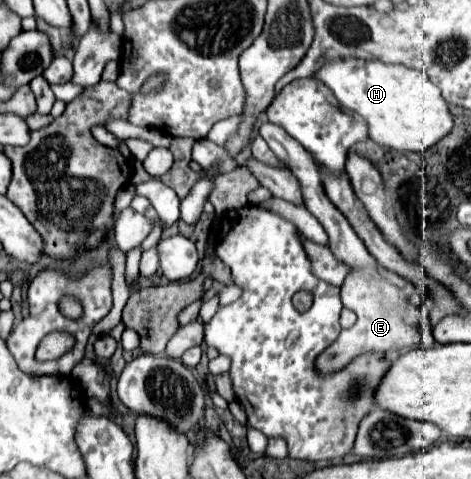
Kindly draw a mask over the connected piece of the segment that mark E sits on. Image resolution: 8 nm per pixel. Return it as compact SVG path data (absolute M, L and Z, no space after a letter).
M273 123L261 127L261 137L267 141L269 149L291 167L293 175L299 179L305 197L305 207L317 217L317 221L323 225L325 233L329 235L329 249L333 257L351 267L349 275L341 285L341 301L347 309L351 309L357 315L357 321L351 329L343 329L341 335L323 351L323 355L315 359L315 369L329 375L347 367L355 357L365 353L387 353L397 347L419 347L421 329L415 323L409 323L405 319L405 305L409 303L409 297L399 287L383 279L383 275L377 271L377 261L373 259L373 255L367 251L363 241L355 235L345 215L327 199L311 153L301 143L291 139L287 131L279 129L279 125Z

